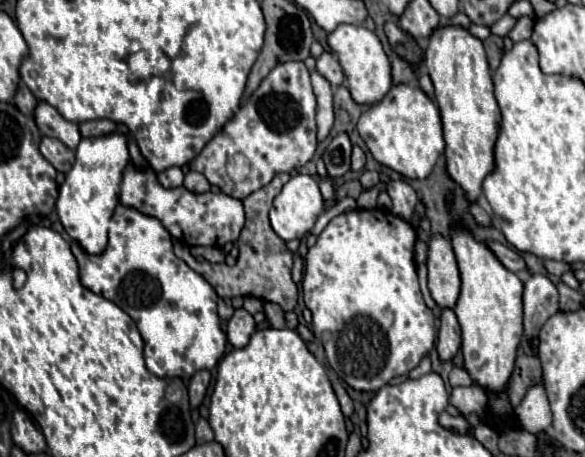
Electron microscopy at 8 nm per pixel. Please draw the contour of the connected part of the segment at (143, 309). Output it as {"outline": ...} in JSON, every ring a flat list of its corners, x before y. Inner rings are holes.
{"outline":[[118,205,112,227,110,227,110,237,108,237,108,247,100,255,88,255,82,251,82,247,72,241,72,253,78,261,80,267,80,281,86,289,94,291,96,295,106,297,108,301,116,303,120,309,124,309,132,319,138,319,140,323,140,335,144,339,144,357,146,357,146,369,160,377,180,377,180,379,190,379,192,373,200,369,214,369,224,357,226,351,226,333,222,331,222,323,218,317,218,295,214,287,196,271,192,271,182,259,178,259,172,251,172,239,170,233,162,227,162,223,154,217,142,215,140,211,132,207],[172,353,182,353,178,361,172,361]]}

